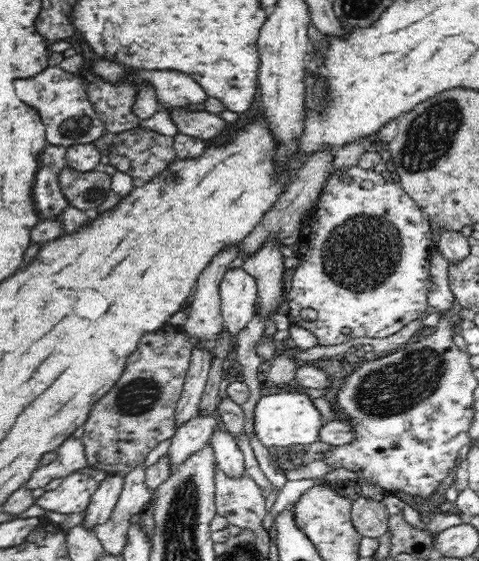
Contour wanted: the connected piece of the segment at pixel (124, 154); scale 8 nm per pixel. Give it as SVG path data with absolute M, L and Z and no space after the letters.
M139 126L123 131L123 133L105 131L93 144L99 148L100 154L105 153L109 156L109 163L113 167L116 167L119 172L130 175L138 183L151 181L177 159L174 136L161 135Z

